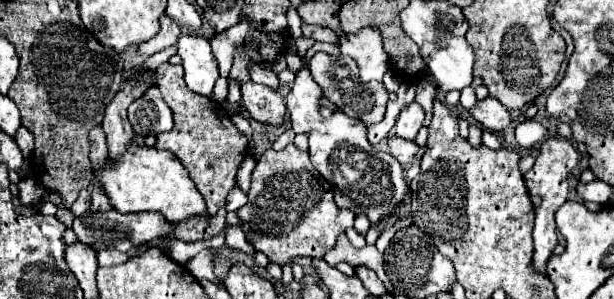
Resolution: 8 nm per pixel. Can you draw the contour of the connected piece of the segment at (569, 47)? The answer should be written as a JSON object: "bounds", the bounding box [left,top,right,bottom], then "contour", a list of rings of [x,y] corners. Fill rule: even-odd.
{"bounds":[550,17,574,59],"contour":[[[552,17],[550,19],[551,19],[551,26],[553,27],[553,29],[555,29],[555,31],[557,31],[563,37],[563,39],[566,42],[565,55],[566,55],[567,59],[569,59],[570,56],[572,55],[573,51],[574,51],[573,38],[555,20],[552,20],[553,19]]]}

